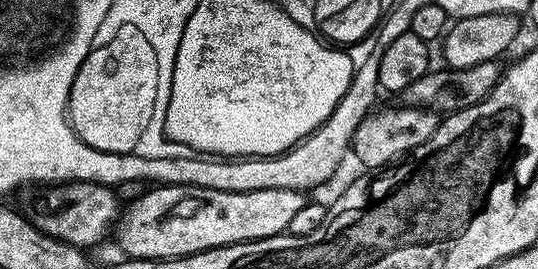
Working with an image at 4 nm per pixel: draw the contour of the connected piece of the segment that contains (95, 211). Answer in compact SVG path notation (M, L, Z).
M65 182L55 184L50 187L51 190L44 198L35 198L31 202L31 211L29 217L35 223L35 227L57 240L65 240L67 244L73 244L80 248L95 246L103 237L112 233L117 219L121 214L121 205L119 198L115 195L116 191L110 186L102 186L100 182Z

